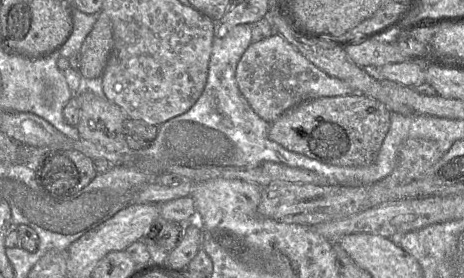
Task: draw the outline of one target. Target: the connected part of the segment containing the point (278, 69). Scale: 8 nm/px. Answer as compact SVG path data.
M278 33L262 41L251 42L237 64L235 78L252 110L267 123L274 122L302 102L354 93L347 83L317 68Z

